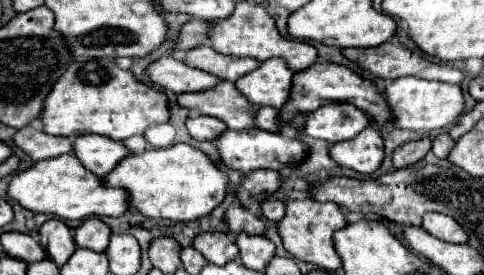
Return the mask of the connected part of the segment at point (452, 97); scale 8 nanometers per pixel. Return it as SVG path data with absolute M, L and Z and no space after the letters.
M402 77L402 79L392 81L386 87L384 99L392 111L394 125L398 129L408 129L408 131L420 131L420 133L440 131L456 123L458 117L464 113L464 97L462 97L460 85L450 85L450 83L440 83L440 81Z

